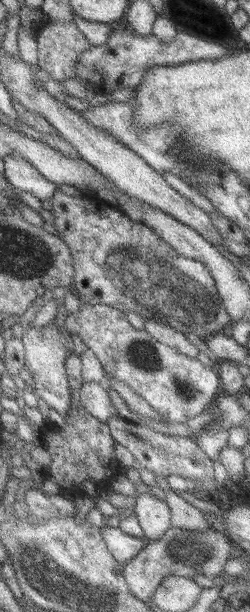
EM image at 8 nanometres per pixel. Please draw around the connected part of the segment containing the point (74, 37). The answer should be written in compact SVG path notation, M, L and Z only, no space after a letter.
M43 16L35 28L37 64L51 79L65 81L75 76L75 61L81 51L92 45L77 30L74 23L60 25Z

